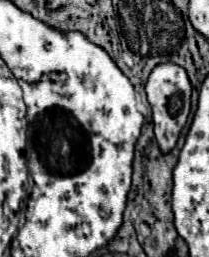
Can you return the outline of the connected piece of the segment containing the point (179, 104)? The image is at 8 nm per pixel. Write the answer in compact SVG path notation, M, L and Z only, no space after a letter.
M163 63L151 71L145 91L147 91L149 105L153 109L153 125L155 125L157 145L159 145L161 153L169 153L177 145L181 129L185 127L187 117L189 117L189 97L191 97L189 77L183 67L173 65L173 63Z

